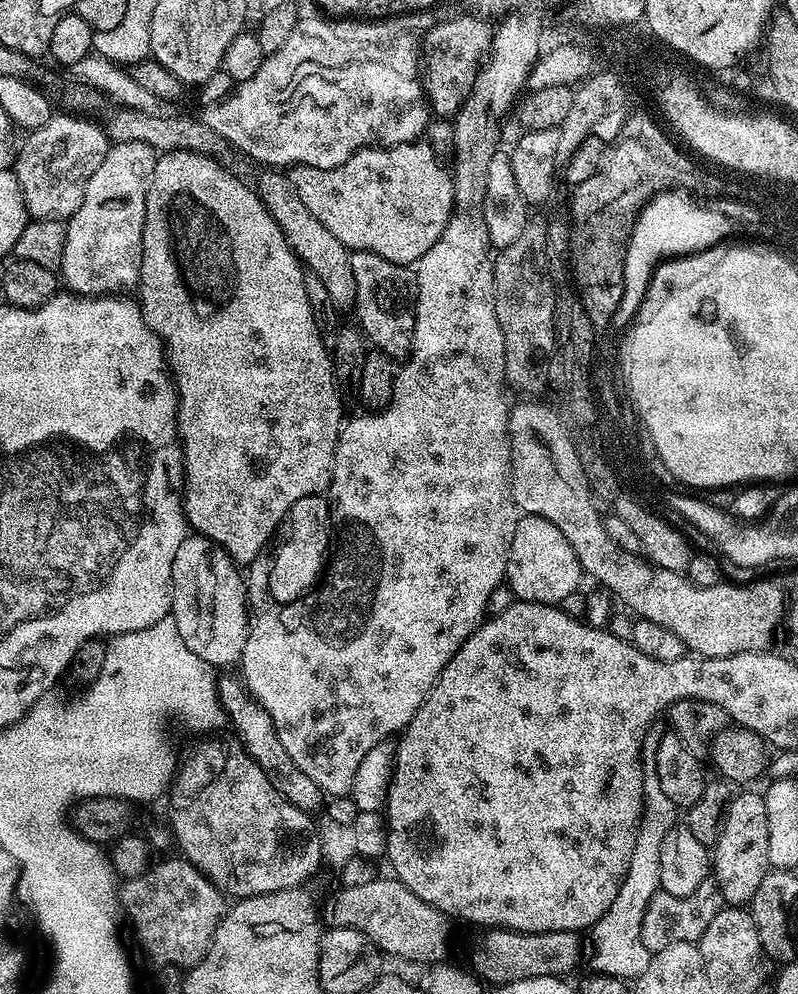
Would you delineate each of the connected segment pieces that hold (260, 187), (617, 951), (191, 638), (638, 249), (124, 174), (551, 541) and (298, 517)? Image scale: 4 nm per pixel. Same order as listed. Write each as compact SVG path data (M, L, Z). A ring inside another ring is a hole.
M264 170L260 181L254 184L254 191L259 196L264 208L272 215L274 222L284 231L284 237L296 253L301 265L309 273L312 272L320 279L324 292L340 308L351 309L356 302L354 271L351 270L352 252L344 247L306 206L298 198L298 194L292 188L291 181L280 170ZM312 271L312 272L311 272Z
M655 759L644 760L644 817L640 820L638 842L634 846L634 858L630 858L630 870L618 890L618 898L610 902L610 910L602 914L600 921L594 926L592 940L596 953L592 956L593 969L621 978L637 978L646 970L653 953L646 950L640 937L642 918L646 914L646 906L650 898L660 887L660 847L670 829L677 827L676 812L678 805L670 802L666 794L662 794L662 782L658 782Z
M185 536L174 554L170 616L176 619L175 635L191 655L213 666L235 665L248 641L248 592L239 571L231 554L207 536Z
M675 192L656 198L656 207L660 210L649 210L637 218L636 225L632 228L632 236L628 240L627 250L631 257L627 267L627 280L636 280L634 304L639 308L644 297L649 295L650 277L659 261L687 256L693 252L705 252L707 248L715 249L718 242L728 240L725 235L728 229L725 219L714 212L693 208L688 200L678 198ZM665 204L668 212L662 212Z
M142 141L113 143L109 147L106 158L102 158L102 166L98 166L98 170L94 170L94 174L86 182L82 206L78 206L72 219L67 221L68 241L59 266L63 283L65 280L72 287L69 289L75 293L114 294L122 290L120 288L126 284L135 285L139 281L142 246L144 245L146 198L157 159L156 149Z
M521 515L516 522L514 530L514 542L508 551L508 570L506 573L506 584L512 587L512 592L517 601L531 602L533 604L559 605L580 584L582 569L578 558L574 554L571 542L564 536L562 530L541 516Z
M320 494L298 498L298 502L294 502L294 506L290 506L286 520L287 523L278 532L279 539L284 539L284 545L277 550L276 561L273 562L272 569L268 572L268 592L277 600L275 603L280 606L293 604L296 600L301 600L305 592L317 583L318 577L321 575L322 560L320 564L320 555L324 552L324 524L326 528L330 520L329 501Z

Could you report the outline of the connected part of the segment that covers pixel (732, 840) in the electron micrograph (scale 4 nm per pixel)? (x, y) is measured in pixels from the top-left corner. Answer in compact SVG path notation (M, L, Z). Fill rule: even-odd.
M737 791L733 795L728 804L728 813L724 816L720 837L714 845L710 868L725 905L744 906L751 902L754 890L758 890L758 882L762 882L762 878L770 871L766 802L759 791Z

